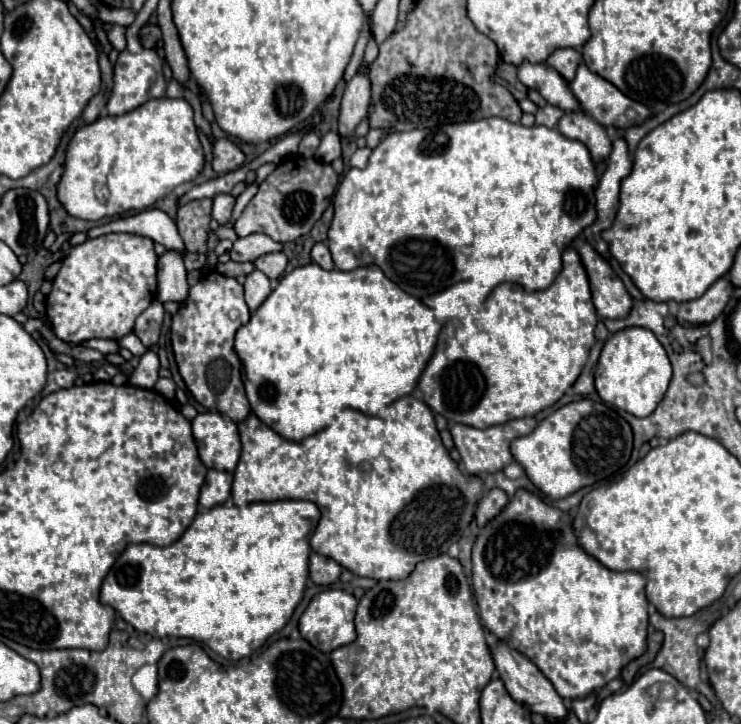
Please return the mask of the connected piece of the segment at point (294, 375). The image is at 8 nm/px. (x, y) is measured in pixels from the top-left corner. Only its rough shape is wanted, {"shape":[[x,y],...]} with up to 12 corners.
{"shape":[[378,266],[294,268],[236,332],[298,442],[416,388],[442,322]]}

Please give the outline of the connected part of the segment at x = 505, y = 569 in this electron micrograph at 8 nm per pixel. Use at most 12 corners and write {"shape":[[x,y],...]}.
{"shape":[[518,490],[472,548],[482,624],[582,698],[646,650],[646,578]]}

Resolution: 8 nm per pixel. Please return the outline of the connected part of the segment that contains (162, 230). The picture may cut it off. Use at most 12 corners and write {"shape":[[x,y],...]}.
{"shape":[[158,208],[116,218],[92,228],[108,232],[148,236],[168,250],[184,250],[174,220]]}

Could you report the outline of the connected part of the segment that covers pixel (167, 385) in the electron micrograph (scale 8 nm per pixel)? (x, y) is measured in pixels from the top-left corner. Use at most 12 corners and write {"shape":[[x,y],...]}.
{"shape":[[160,377],[154,389],[167,399],[175,397],[176,384]]}

